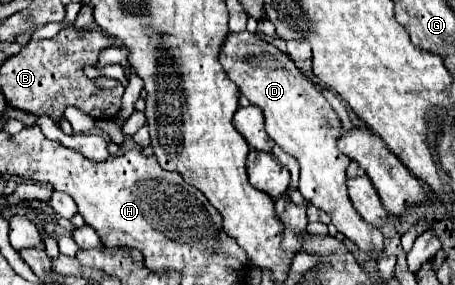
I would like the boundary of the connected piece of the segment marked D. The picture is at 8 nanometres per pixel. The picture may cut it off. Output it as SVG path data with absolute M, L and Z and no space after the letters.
M247 30L227 34L219 52L219 62L239 86L241 94L263 110L265 130L275 140L275 144L287 154L295 156L301 164L299 192L305 196L305 200L327 212L333 226L371 260L383 258L383 234L377 226L365 222L349 200L345 170L351 158L337 150L335 140L341 136L341 120L331 104L323 98L321 90L295 68L285 52Z

